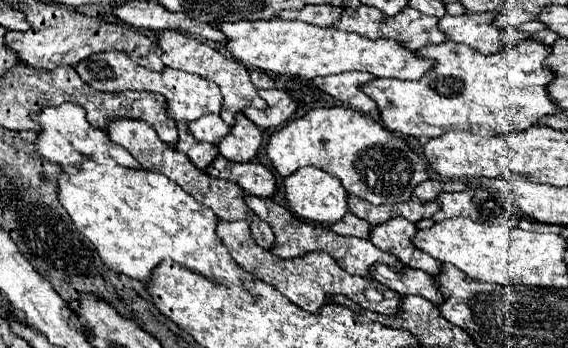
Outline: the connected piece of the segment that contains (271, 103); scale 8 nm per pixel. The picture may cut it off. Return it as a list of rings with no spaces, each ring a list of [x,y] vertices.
[[[271,88],[271,90],[259,90],[257,92],[265,102],[267,108],[265,110],[257,110],[257,108],[245,108],[245,116],[257,124],[259,128],[277,128],[281,124],[285,124],[287,120],[291,120],[293,112],[295,112],[295,102],[291,100],[291,96],[283,90]]]

